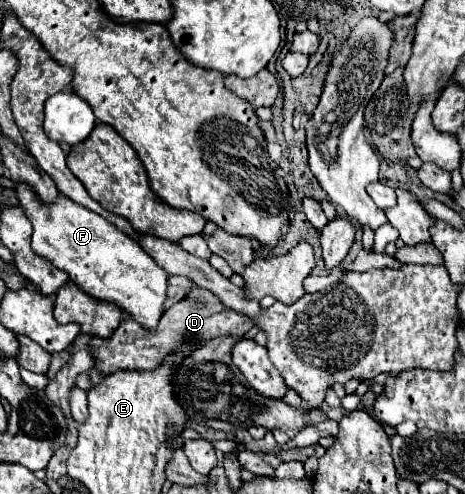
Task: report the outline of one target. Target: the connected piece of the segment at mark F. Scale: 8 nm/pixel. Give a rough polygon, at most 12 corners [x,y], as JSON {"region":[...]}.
{"region":[[17,197],[37,255],[157,329],[169,275],[105,217]]}

